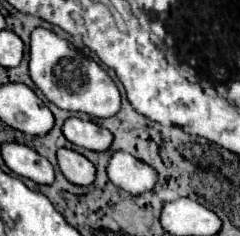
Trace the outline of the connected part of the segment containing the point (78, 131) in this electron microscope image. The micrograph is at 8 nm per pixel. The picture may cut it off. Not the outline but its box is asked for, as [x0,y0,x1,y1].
[62,118,114,152]

